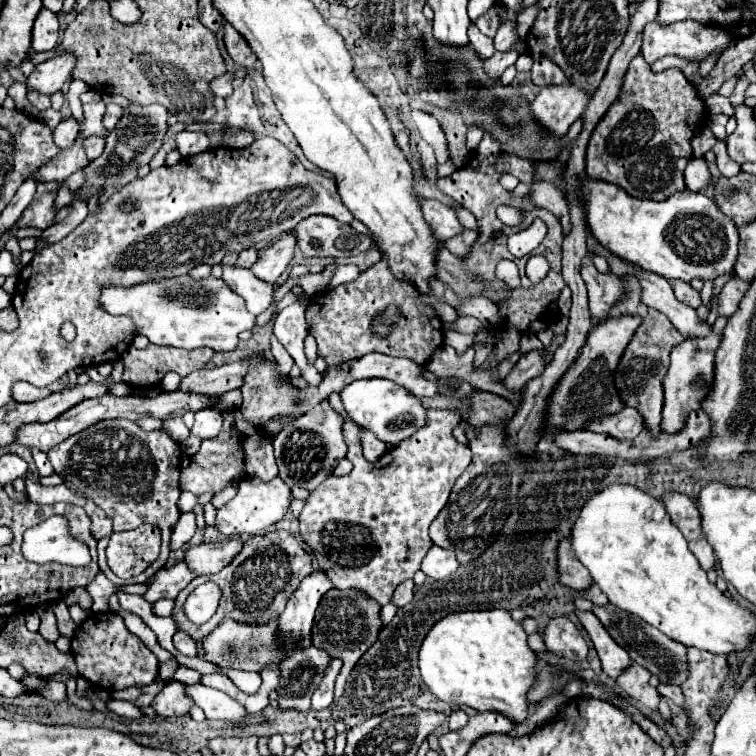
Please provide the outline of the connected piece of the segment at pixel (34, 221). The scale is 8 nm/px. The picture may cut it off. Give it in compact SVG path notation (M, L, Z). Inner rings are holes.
M46 182L38 184L32 204L22 212L22 218L18 220L18 228L38 228L46 230L48 226L56 224L56 194L60 190L62 182Z

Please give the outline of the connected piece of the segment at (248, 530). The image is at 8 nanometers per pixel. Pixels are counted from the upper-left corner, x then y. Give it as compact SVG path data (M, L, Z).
M256 476L254 478L244 478L238 486L238 494L218 510L214 526L224 536L232 536L232 534L248 534L248 536L266 534L268 530L272 530L272 526L278 520L284 518L284 514L290 506L290 500L292 500L292 492L278 476L270 482L262 482Z

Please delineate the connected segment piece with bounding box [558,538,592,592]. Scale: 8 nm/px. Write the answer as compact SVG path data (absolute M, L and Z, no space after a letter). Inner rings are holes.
M568 538L560 540L558 548L558 568L560 568L560 582L572 590L588 590L592 586L590 572L582 566L582 562L574 556L572 544Z

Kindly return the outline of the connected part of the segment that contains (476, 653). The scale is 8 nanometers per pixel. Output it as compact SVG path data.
M482 610L450 614L444 620L436 622L436 626L430 628L428 636L422 642L418 666L422 672L422 680L442 702L452 706L470 706L478 712L494 710L498 714L504 714L514 724L522 724L528 716L530 706L528 690L538 678L536 660L536 652L528 646L528 634L524 632L520 622L512 620L508 610Z

